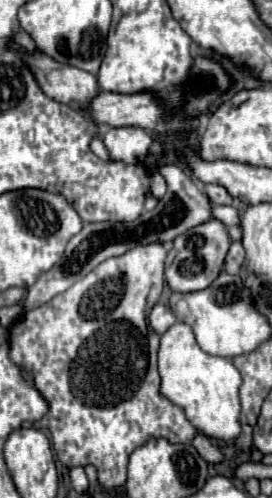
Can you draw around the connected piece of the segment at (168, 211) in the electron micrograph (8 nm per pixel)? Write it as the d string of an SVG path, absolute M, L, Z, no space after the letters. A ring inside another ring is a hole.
M160 165L160 167L156 167L156 171L162 173L162 177L168 183L168 191L158 201L158 205L148 213L142 213L136 221L130 221L130 223L112 223L112 221L84 223L82 231L68 241L62 259L50 271L42 273L42 277L28 289L28 295L26 295L26 301L24 301L26 309L34 309L36 305L42 305L42 303L50 301L54 295L66 291L70 285L74 285L86 273L96 269L98 263L102 263L110 257L120 257L120 255L128 253L130 249L134 249L136 245L170 243L170 241L174 241L174 237L178 237L178 235L186 233L188 229L192 229L196 225L202 225L202 223L212 219L210 199L206 197L204 191L200 191L192 183L192 179L180 167Z

